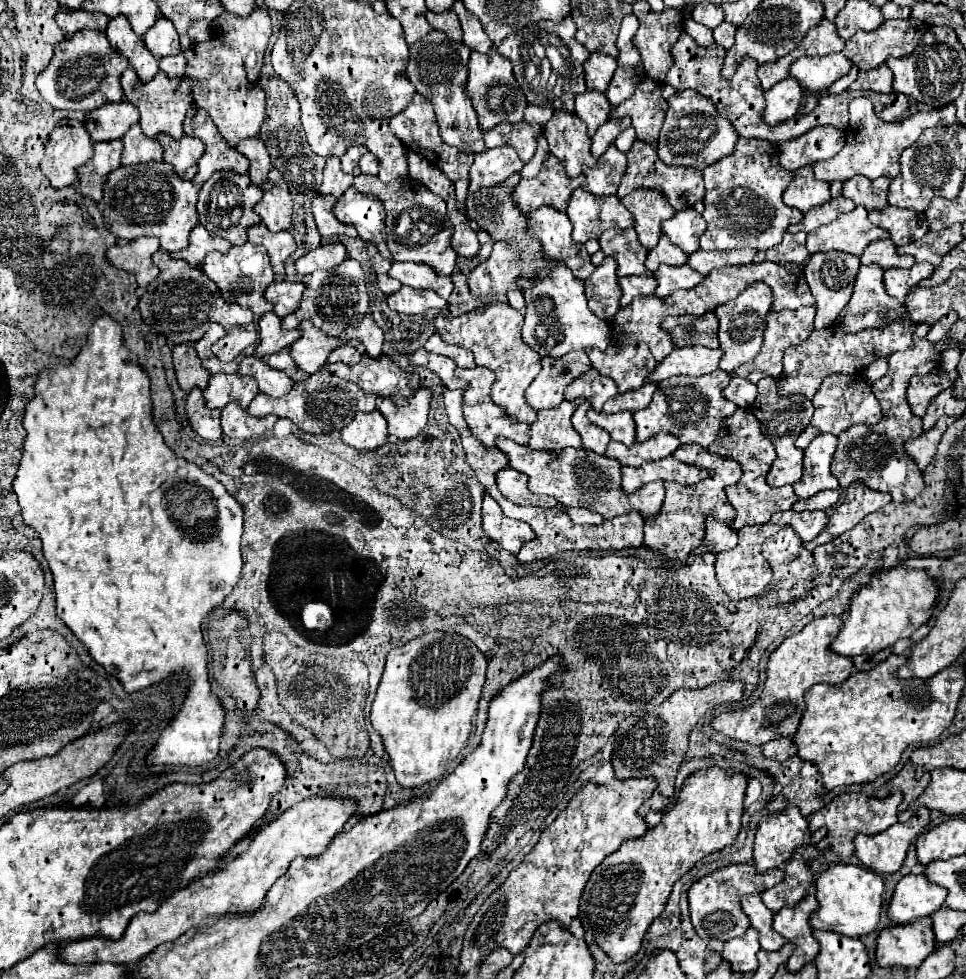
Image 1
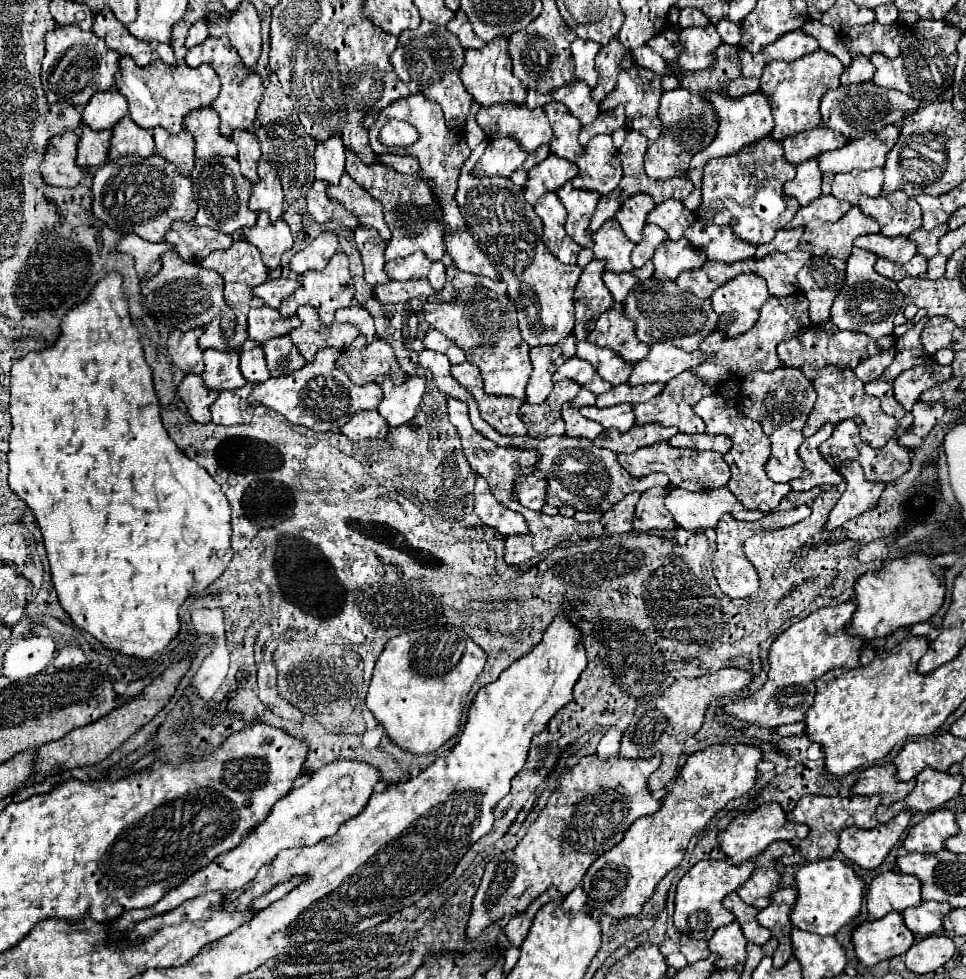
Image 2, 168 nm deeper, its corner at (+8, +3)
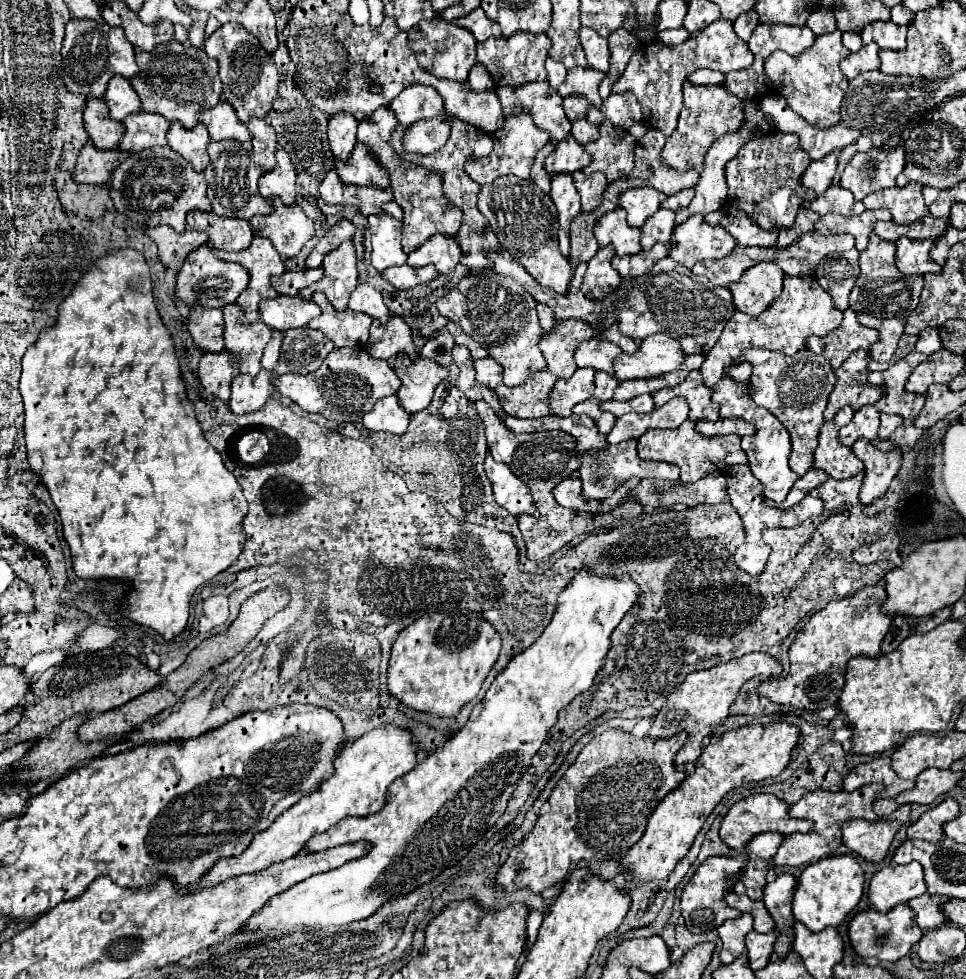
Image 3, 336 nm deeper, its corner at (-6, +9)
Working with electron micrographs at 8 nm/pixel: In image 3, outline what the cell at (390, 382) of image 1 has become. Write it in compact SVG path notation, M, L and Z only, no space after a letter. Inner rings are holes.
M392 316L386 324L372 324L370 340L366 342L366 352L382 360L396 356L398 352L404 352L412 360L418 356L412 342L412 330L400 316Z

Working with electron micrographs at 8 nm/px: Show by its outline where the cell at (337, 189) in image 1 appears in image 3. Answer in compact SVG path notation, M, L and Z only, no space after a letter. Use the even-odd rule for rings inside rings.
M336 114L328 120L328 140L334 156L338 160L348 160L356 146L356 126L358 122L348 114Z

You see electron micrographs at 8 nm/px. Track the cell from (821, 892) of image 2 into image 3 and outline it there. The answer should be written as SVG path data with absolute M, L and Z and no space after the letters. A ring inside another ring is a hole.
M850 854L842 856L828 856L810 864L802 876L798 878L794 900L792 900L792 914L798 922L808 926L814 932L824 930L826 926L838 926L860 902L864 892L864 872L860 864Z

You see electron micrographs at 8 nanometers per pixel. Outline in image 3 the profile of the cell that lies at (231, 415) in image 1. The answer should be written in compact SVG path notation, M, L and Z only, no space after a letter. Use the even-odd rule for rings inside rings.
M260 370L256 376L248 376L248 374L238 374L230 388L232 388L232 396L228 400L230 408L234 414L248 414L248 412L256 412L260 410L268 396L274 392L274 384L272 384L274 372L268 370Z

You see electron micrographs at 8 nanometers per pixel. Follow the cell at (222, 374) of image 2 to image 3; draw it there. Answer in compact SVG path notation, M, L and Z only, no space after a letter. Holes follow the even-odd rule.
M234 302L222 308L226 330L226 350L240 354L240 372L246 372L250 376L256 376L260 372L260 356L264 346L270 340L272 330L262 322L250 322L244 316L244 310Z

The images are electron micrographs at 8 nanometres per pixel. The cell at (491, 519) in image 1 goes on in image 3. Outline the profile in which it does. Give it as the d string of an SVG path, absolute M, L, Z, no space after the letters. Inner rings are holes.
M490 454L484 460L486 474L494 488L494 498L500 506L504 506L510 514L520 516L522 512L528 512L536 516L536 506L532 504L532 496L524 482L512 474L512 470L506 464L496 462Z

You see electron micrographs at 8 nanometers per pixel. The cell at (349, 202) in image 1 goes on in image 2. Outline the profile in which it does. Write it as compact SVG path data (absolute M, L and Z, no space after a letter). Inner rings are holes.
M344 174L340 178L340 184L328 186L328 194L334 202L342 202L342 206L346 206L346 210L350 210L352 214L356 214L358 222L362 226L370 226L374 230L378 230L380 238L384 242L390 240L390 230L382 218L382 206L378 200L374 200L362 186L358 186L348 174Z

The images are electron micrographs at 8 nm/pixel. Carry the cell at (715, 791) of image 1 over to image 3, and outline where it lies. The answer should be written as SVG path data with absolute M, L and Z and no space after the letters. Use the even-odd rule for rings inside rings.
M786 722L748 724L712 736L708 746L696 760L696 770L684 778L684 784L680 784L680 788L676 788L672 796L666 796L658 804L656 812L648 820L646 832L640 842L634 844L622 858L624 870L634 874L634 884L638 886L644 880L666 878L678 864L678 860L684 858L684 854L692 846L692 840L706 822L706 816L714 810L722 796L736 786L782 774L790 764L790 756L798 744L798 738L800 728Z

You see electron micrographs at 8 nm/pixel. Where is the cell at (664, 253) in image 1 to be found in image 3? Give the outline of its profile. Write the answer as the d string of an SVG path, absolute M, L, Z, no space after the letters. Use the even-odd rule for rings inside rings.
M660 208L654 216L650 216L650 218L642 224L640 230L642 230L640 246L642 246L644 252L648 252L648 248L652 248L656 242L668 244L670 234L672 234L672 230L674 230L674 212Z

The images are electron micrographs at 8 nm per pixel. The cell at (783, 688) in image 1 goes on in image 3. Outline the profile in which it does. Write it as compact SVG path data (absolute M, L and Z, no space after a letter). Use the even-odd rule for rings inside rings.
M884 584L876 586L862 586L854 596L836 600L826 604L826 608L818 610L806 626L798 632L796 640L790 646L790 674L784 680L770 680L762 682L758 686L758 692L762 696L768 696L776 704L790 704L796 708L808 708L808 710L822 710L826 706L832 706L838 702L840 692L844 688L844 676L846 676L846 664L854 656L878 656L880 654L880 642L884 640L890 624L894 618L882 612L882 604L886 600L886 588Z

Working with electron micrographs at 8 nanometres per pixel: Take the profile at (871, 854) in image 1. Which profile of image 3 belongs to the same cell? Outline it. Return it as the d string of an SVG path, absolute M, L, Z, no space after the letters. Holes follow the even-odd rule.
M902 804L898 812L878 818L874 822L848 820L842 826L842 842L864 860L880 862L888 854L890 842L904 824L904 820L910 820L910 804Z

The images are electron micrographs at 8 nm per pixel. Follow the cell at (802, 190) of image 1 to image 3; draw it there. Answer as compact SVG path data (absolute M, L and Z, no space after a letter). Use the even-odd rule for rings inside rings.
M828 154L824 156L824 160L810 162L810 166L804 170L802 184L812 188L820 196L832 184L834 172L836 172L836 154Z

